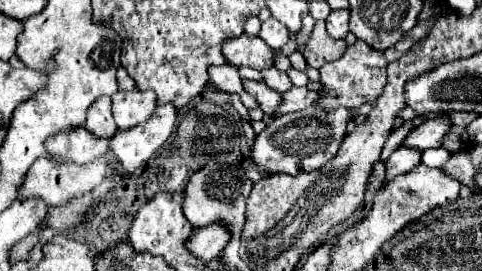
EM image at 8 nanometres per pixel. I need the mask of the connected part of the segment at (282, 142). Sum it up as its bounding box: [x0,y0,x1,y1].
[252,107,354,173]

